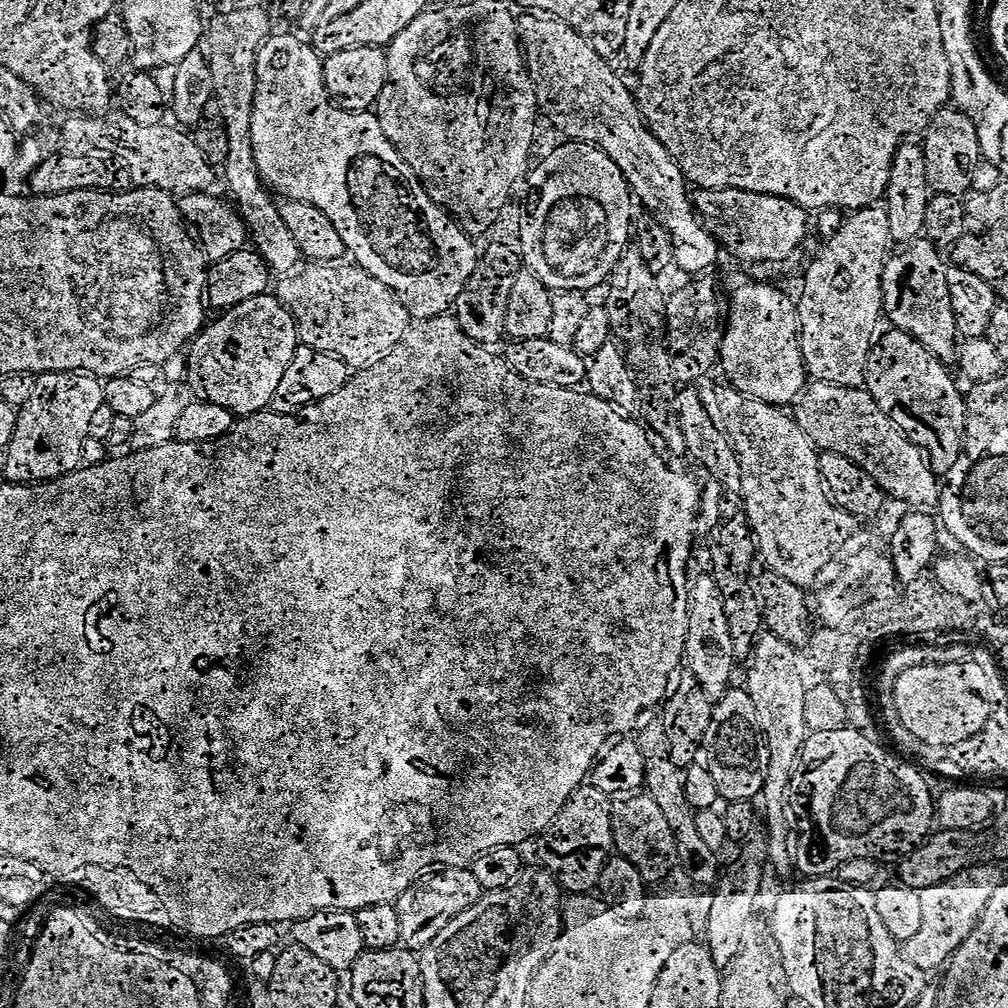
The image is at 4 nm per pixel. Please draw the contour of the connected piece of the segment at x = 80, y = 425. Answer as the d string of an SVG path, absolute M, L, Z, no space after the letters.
M41 372L36 381L38 386L30 402L18 409L18 430L14 430L14 442L10 442L6 450L8 457L4 460L2 476L9 484L47 484L49 480L60 480L71 472L79 472L85 463L84 447L90 444L90 422L105 404L104 384L97 377L82 372Z

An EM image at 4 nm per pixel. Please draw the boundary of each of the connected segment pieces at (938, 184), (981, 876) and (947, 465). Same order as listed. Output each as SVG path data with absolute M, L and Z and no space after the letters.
M955 106L944 107L928 123L928 130L922 136L922 147L929 189L938 196L967 197L972 192L974 170L978 170L982 159L978 130L968 115Z
M985 862L969 866L954 878L938 886L930 886L920 892L922 898L922 927L914 938L903 941L902 951L910 966L918 966L926 974L932 974L935 968L943 969L956 955L956 951L974 934L990 898L1002 882L1000 872L991 863Z
M888 330L875 341L868 359L866 390L878 402L882 414L886 414L927 456L937 477L947 477L948 471L960 463L964 454L964 431L966 430L966 396L952 381L949 369L926 346L922 346L910 334Z

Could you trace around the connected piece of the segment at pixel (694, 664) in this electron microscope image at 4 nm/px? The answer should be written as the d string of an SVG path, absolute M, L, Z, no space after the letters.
M704 574L691 581L688 589L688 634L684 651L687 667L692 667L691 679L699 684L713 702L719 702L733 687L732 675L736 672L738 653L730 634L730 622L726 622L726 606L722 602L722 590L718 590L711 574Z

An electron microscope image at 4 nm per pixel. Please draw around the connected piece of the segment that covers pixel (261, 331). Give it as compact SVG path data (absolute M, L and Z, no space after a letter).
M265 294L258 298L250 298L250 302L242 302L237 308L227 309L221 320L207 325L195 340L191 341L188 356L187 383L193 393L203 403L214 406L226 406L237 418L247 418L265 411L271 405L274 394L278 394L278 386L286 370L290 370L290 362L294 362L296 349L301 347L300 330L292 311L275 295Z

